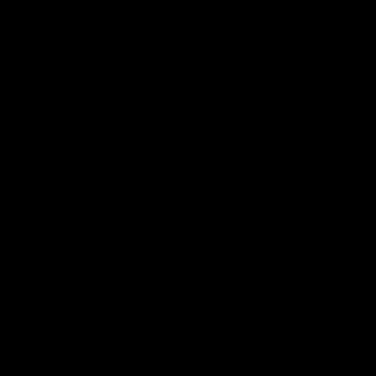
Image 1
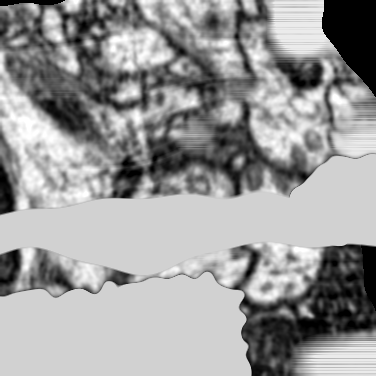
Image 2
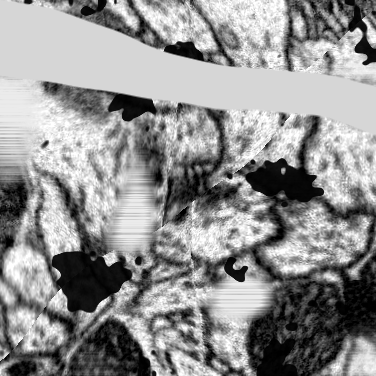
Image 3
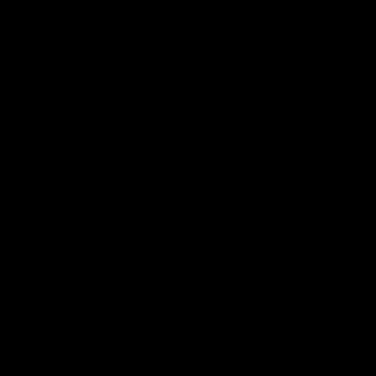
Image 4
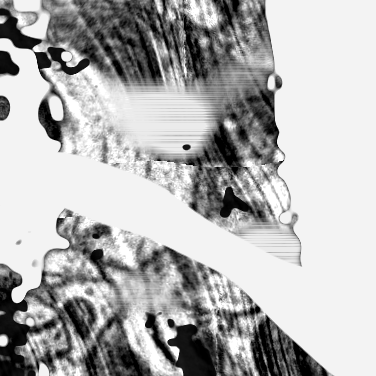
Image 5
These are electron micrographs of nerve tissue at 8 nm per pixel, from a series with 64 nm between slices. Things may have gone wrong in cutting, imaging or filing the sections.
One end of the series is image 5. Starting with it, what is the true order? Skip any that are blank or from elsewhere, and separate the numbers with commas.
5, 2, 3

